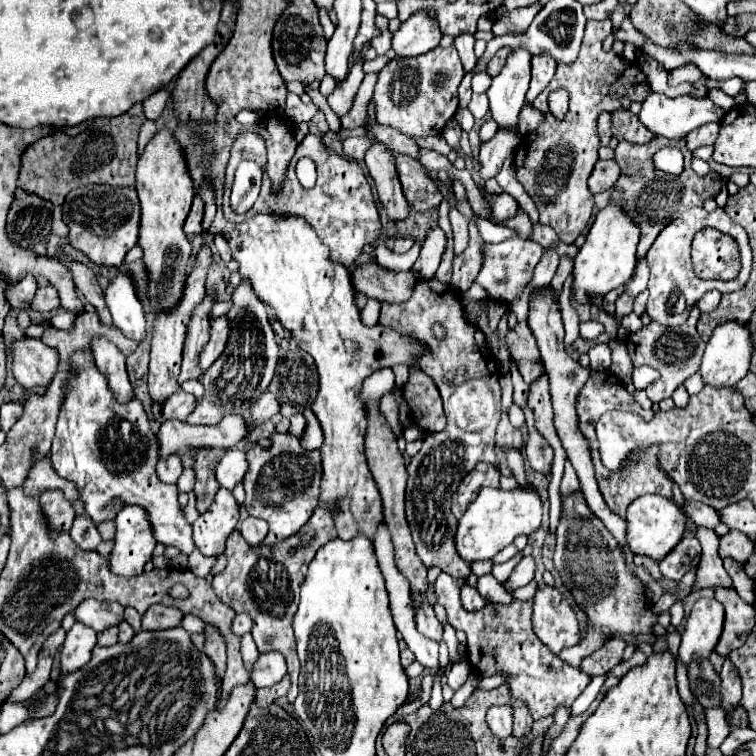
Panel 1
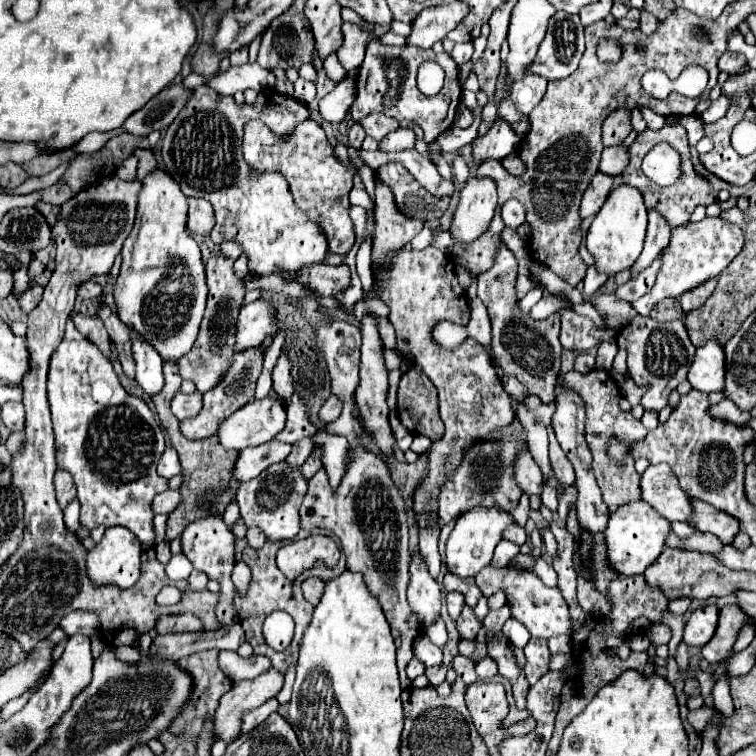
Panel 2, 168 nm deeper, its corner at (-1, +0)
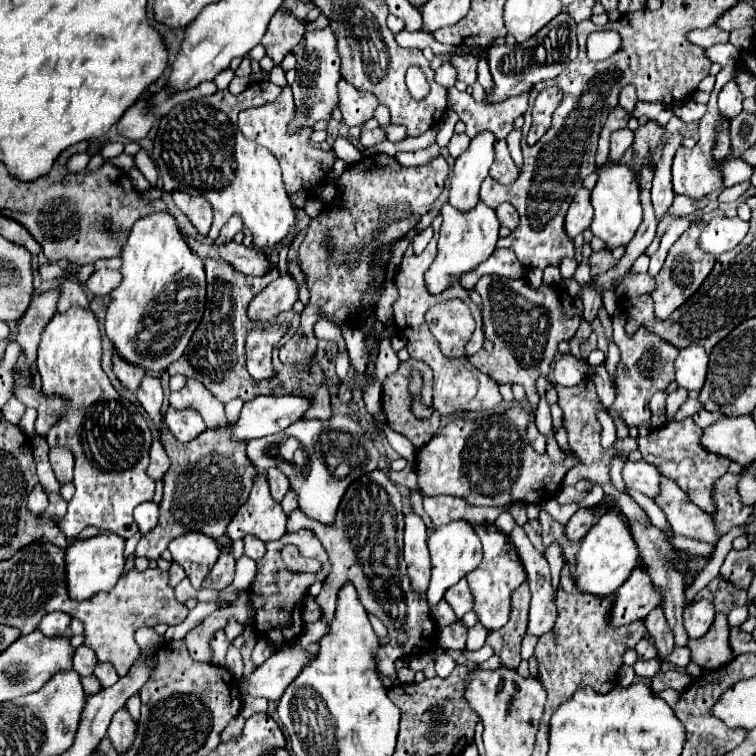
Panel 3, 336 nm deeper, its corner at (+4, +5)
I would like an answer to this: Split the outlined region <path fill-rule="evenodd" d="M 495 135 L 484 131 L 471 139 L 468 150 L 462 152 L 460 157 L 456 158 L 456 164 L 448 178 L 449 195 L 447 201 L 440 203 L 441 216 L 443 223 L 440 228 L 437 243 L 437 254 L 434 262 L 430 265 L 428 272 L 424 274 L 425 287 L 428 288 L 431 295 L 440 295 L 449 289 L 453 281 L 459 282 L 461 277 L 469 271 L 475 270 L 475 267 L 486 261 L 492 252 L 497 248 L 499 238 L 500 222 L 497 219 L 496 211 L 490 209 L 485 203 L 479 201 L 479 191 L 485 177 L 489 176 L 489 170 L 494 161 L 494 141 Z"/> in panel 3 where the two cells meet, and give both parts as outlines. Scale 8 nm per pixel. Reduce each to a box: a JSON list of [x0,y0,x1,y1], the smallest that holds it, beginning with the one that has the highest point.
[[447,131,495,212],[424,201,500,295]]

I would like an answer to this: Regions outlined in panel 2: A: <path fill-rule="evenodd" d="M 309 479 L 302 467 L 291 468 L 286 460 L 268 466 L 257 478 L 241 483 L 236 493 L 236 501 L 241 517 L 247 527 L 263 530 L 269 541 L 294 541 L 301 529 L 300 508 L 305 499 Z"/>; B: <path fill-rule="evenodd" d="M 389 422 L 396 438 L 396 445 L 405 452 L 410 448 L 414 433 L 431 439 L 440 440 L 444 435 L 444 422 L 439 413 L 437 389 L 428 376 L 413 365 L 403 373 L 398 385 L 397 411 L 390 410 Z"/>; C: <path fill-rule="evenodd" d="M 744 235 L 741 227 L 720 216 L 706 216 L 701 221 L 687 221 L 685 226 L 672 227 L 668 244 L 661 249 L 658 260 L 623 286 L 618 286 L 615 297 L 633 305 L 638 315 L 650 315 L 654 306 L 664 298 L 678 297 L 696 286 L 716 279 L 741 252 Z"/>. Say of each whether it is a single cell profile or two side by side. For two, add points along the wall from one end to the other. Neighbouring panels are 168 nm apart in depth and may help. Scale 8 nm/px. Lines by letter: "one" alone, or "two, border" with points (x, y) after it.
A: one
B: two, border (397, 410), (400, 421), (413, 433)
C: two, border (658, 259), (659, 268), (653, 285), (631, 303)

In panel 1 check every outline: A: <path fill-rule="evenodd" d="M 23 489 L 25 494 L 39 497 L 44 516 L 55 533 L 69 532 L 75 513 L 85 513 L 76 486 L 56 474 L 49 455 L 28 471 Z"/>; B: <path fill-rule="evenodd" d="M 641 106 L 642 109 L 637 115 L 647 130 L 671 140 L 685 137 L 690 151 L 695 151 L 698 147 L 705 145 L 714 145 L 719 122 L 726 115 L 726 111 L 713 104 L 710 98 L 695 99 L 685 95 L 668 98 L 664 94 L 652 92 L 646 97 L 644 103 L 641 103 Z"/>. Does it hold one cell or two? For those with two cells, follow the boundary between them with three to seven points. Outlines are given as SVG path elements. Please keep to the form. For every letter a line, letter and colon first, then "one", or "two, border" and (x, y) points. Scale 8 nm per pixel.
A: two, border (38, 496), (46, 489), (58, 489), (71, 504), (75, 512)
B: two, border (718, 123), (715, 121), (704, 123), (692, 129), (684, 136)

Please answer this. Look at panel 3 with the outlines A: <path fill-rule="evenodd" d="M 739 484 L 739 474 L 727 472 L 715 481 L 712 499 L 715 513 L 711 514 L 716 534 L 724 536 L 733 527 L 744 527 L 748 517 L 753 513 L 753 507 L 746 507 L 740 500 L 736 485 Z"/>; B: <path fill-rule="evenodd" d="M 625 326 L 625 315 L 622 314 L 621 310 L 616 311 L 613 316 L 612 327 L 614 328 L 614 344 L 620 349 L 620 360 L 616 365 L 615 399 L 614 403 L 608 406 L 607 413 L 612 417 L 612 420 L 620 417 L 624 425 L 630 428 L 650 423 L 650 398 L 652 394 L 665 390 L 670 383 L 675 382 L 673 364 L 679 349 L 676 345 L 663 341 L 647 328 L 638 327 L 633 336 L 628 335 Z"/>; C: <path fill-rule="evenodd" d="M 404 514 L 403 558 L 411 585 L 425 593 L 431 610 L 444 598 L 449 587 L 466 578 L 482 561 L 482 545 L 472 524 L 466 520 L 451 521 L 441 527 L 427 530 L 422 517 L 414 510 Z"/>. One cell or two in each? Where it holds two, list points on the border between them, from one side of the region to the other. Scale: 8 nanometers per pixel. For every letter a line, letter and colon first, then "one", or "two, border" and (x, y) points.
A: one
B: one
C: two, border (429, 531), (426, 545), (430, 558), (430, 575), (425, 592)

